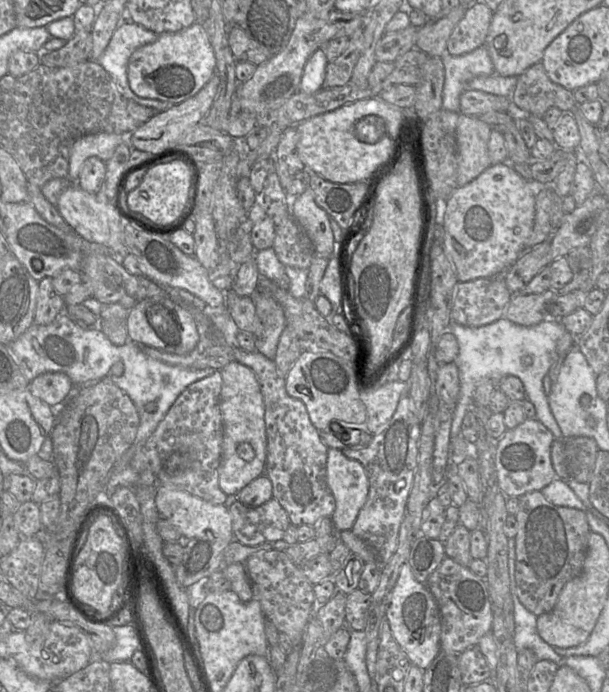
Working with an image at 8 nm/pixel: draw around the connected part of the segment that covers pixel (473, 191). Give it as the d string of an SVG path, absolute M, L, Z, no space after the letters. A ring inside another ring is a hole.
M509 162L491 165L477 178L458 187L447 200L444 216L444 249L453 264L459 282L493 277L505 272L522 254L535 220L534 182L525 181Z

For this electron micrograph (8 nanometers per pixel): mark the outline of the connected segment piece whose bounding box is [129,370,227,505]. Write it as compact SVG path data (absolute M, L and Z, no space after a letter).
M216 370L210 376L193 382L178 396L156 429L129 462L136 471L150 470L161 485L173 485L214 505L224 504L227 495L219 486L218 467L222 456L223 424L220 411L222 375Z

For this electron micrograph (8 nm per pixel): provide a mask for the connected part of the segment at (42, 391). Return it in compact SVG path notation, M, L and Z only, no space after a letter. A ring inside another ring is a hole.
M45 372L29 383L31 394L52 408L54 411L71 396L73 383L63 372Z

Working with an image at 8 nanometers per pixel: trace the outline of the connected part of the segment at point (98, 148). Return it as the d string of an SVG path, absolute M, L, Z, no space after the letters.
M97 133L79 138L70 149L68 177L70 183L77 182L84 161L97 157L103 162L108 161L116 148L127 141L128 135L115 133Z

